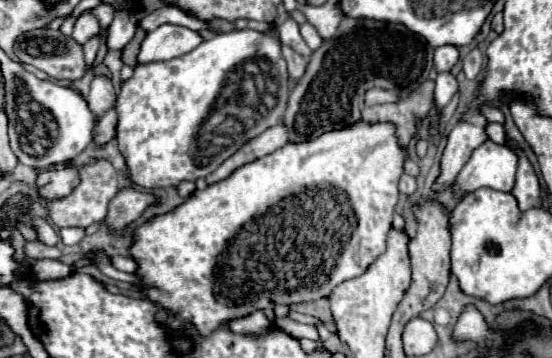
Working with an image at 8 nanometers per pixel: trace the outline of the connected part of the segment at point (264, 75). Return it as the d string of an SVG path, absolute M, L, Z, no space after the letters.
M249 28L217 34L185 56L137 66L135 74L121 86L115 106L119 114L117 144L127 162L129 182L145 190L155 190L177 186L183 180L205 178L237 152L237 148L277 124L285 114L287 96L287 66L279 40Z

